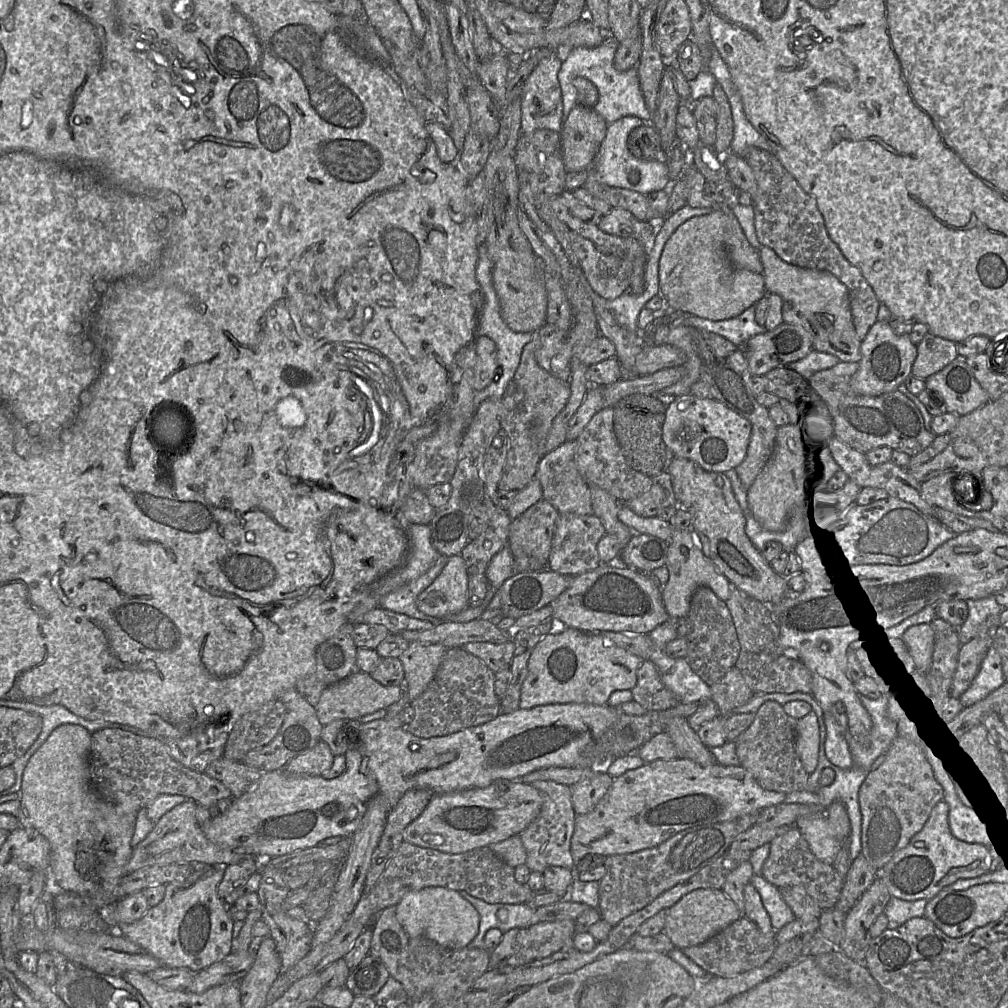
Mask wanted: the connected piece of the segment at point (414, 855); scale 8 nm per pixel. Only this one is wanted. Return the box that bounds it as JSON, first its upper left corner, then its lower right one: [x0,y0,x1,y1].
[266,841,534,1005]

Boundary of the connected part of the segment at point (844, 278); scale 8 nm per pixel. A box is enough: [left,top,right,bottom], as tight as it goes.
[746,148,880,341]

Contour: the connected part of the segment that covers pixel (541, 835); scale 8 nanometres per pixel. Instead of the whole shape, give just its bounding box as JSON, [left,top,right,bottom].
[520,780,578,873]

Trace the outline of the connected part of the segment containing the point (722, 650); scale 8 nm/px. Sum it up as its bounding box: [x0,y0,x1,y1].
[677,587,741,687]

